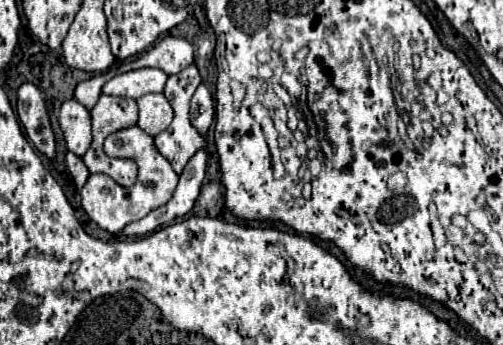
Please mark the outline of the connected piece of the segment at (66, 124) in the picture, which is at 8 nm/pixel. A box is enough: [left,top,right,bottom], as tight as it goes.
[61,107,91,157]

